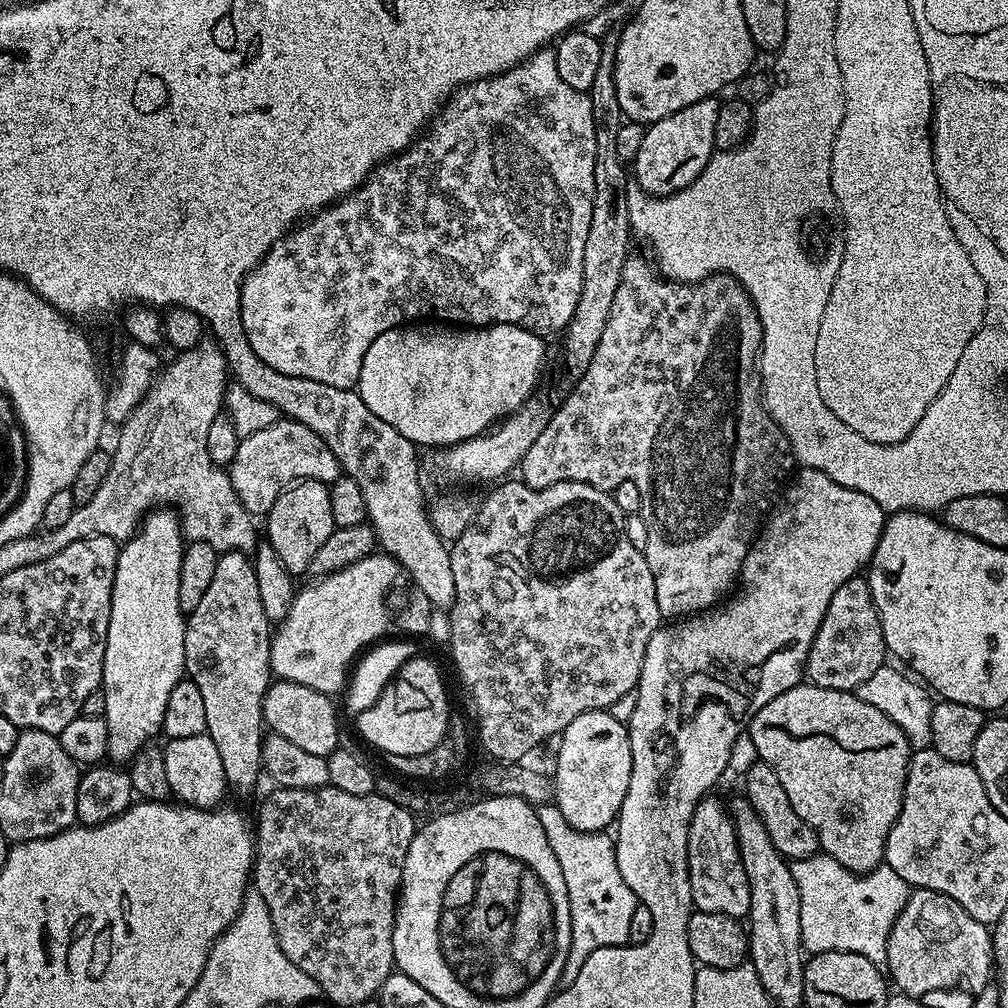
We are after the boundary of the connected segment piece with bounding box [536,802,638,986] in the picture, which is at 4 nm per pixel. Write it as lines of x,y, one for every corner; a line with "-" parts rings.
555,802
536,808
538,822
546,830
546,842
562,866
566,878
566,894
570,898
570,952
560,975
560,984
566,986
578,978
578,970
590,954
599,948
618,948
628,941
628,927
637,906
636,895
622,882
614,855
614,840
607,831
579,832
562,818

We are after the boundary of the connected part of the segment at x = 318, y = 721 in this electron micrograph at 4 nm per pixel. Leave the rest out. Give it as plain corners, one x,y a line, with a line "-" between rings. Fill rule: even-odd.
277,679
269,684
268,693
262,702
264,723
275,735
294,742
294,746
327,757
341,743
340,724
336,721
336,708
332,705
333,697
327,692
310,690
298,682

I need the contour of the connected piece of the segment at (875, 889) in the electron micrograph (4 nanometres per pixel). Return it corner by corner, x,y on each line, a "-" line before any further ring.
817,854
791,861
790,867
794,882
798,882
803,951
862,954
862,958
877,966
887,965
890,930
898,914
902,914
902,906
906,906
910,885
886,863
872,872
857,874
846,870
842,862

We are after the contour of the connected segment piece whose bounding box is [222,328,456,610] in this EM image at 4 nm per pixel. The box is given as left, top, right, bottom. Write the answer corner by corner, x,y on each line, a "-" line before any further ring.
235,329
236,332
222,340
224,357
228,360
228,367
235,383
240,384
248,380
244,387
254,394
254,398
262,398
262,402
270,402
276,407
277,413
283,414
287,419
296,420
310,430
314,430
319,438
330,446
334,458
338,458
343,475
354,478
358,486
362,486
362,498
366,502
368,511
367,523
376,531
376,539
379,547
389,555
401,569
410,574
415,589
425,594
435,609
451,609
454,594
454,574
450,569
450,550
447,543
441,539
434,530
434,526
428,517
429,505
424,504
424,488
420,485
420,466
416,462
417,445
411,444
390,422
382,422
366,402
362,402
359,391
351,388
339,388
338,386
326,386
326,382
314,382
314,378
298,378
287,376
274,366
266,366
258,354
250,346
243,329

